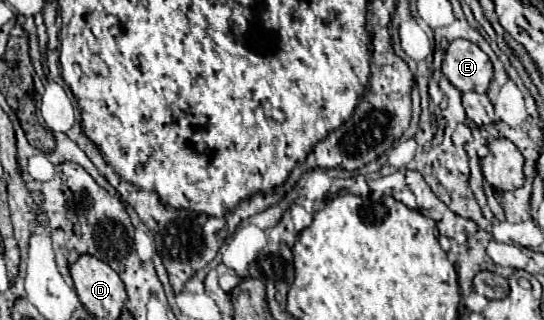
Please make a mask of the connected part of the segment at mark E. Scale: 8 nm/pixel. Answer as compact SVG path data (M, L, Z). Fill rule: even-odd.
M458 38L446 48L442 74L460 92L474 90L484 94L492 80L492 62L476 44Z

